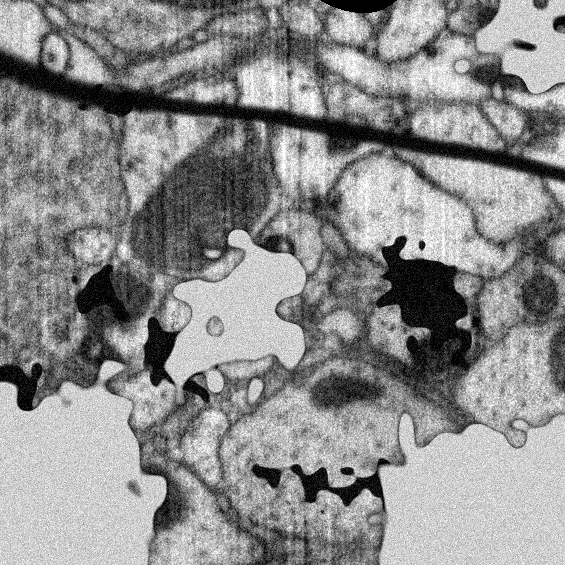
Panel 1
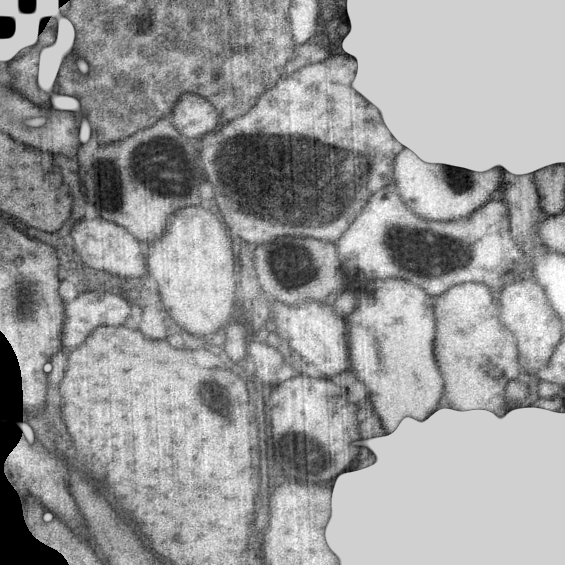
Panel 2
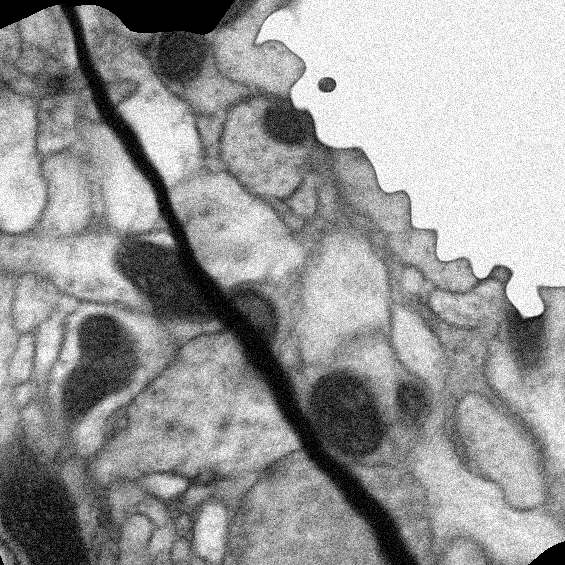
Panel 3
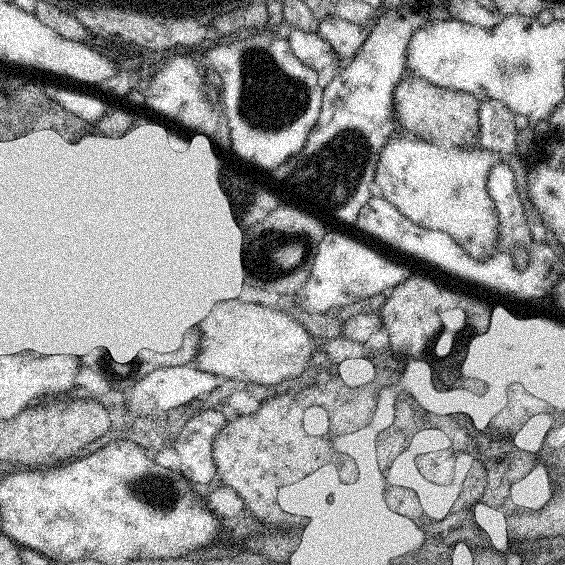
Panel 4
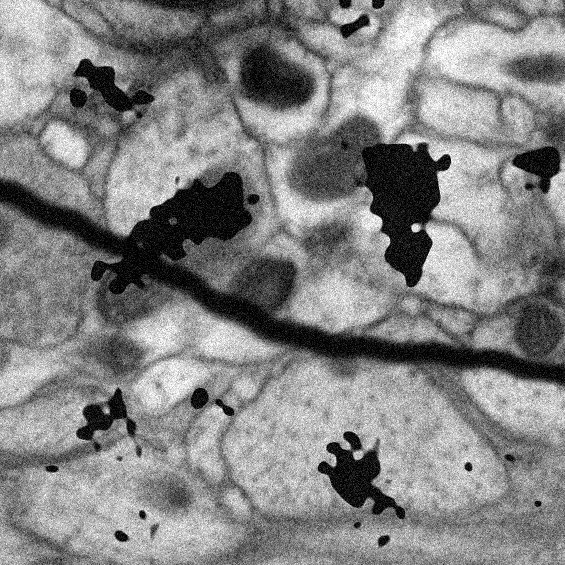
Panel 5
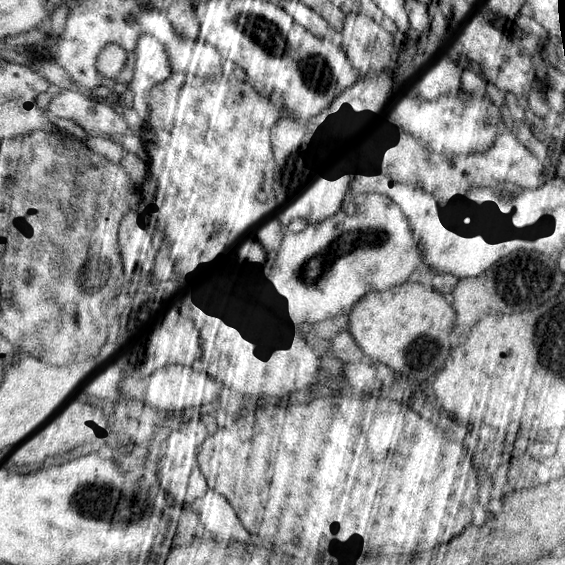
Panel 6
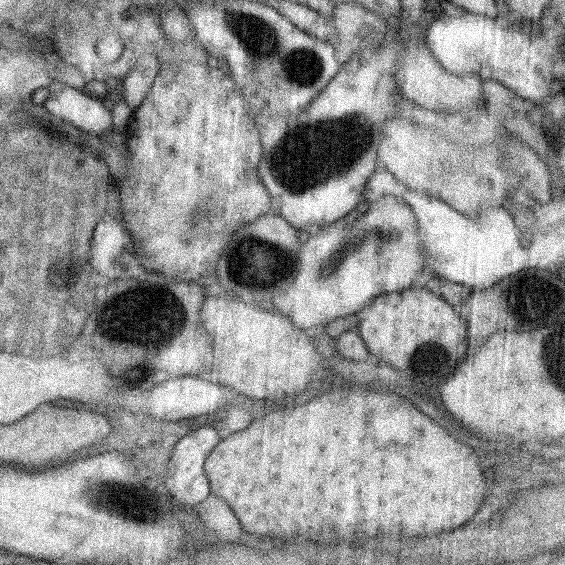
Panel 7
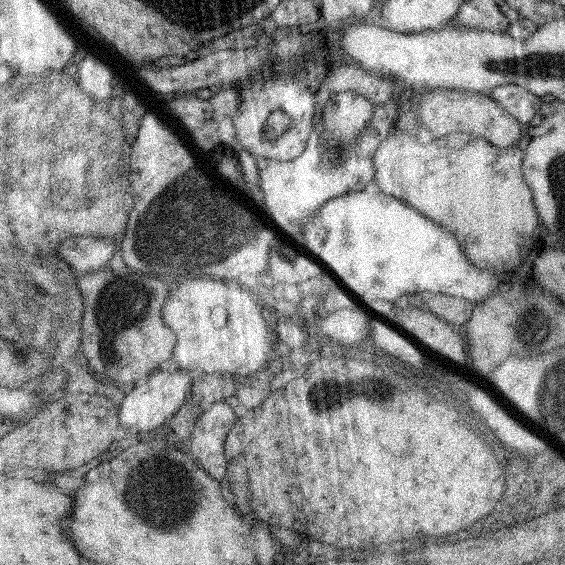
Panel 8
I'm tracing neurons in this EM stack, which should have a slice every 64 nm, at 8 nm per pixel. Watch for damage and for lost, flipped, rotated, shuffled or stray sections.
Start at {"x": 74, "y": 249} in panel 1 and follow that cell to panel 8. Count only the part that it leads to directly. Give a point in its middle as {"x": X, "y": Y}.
{"x": 82, "y": 255}

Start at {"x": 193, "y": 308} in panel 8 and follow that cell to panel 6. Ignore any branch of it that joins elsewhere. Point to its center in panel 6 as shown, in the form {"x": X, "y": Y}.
{"x": 242, "y": 346}

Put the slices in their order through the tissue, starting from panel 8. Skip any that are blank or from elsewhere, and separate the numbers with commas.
8, 1, 2, 5, 4, 3, 7, 6

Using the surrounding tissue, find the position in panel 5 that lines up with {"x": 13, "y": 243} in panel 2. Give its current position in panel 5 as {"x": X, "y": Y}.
{"x": 101, "y": 465}

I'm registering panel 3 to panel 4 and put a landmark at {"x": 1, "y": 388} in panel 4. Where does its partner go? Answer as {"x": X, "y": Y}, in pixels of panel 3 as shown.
{"x": 473, "y": 508}

